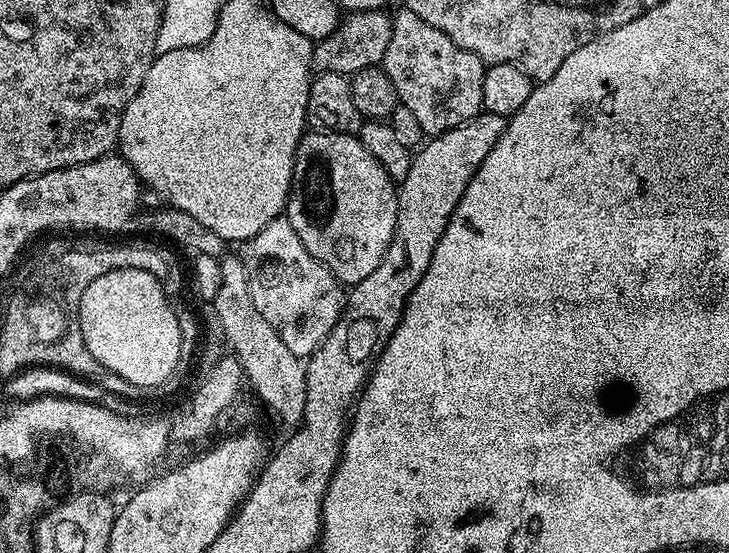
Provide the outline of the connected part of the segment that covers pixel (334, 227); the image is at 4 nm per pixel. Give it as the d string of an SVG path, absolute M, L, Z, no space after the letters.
M327 130L305 131L301 135L292 158L292 191L286 197L286 219L294 226L294 234L302 238L302 246L318 262L325 264L341 285L362 282L366 274L378 267L394 238L398 218L397 181L391 180L386 170L366 150L359 135L351 132Z

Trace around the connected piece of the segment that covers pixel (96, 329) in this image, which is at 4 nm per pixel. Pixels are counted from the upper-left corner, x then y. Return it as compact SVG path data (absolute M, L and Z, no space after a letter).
M123 268L94 278L82 294L78 327L86 350L123 383L158 387L173 377L178 366L182 334L178 330L177 309L168 301L164 286L146 270Z

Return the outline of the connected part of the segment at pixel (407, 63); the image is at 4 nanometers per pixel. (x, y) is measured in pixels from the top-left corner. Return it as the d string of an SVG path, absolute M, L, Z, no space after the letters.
M401 7L399 11L392 16L390 42L386 45L382 65L390 82L394 82L397 101L418 118L418 126L422 126L425 137L462 126L484 107L484 61L470 54L470 50L462 50L450 42L442 30L434 30L430 22L422 22L422 18L408 8Z

